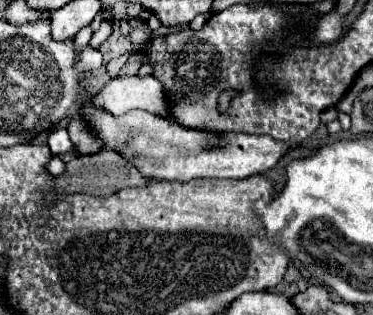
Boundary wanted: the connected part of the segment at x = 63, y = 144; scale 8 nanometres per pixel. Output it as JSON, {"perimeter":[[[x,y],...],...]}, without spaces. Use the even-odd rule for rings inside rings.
{"perimeter":[[[65,128],[51,130],[47,144],[49,144],[53,156],[65,156],[65,154],[69,154],[69,152],[75,150],[75,146],[73,146],[73,142],[71,142],[71,138],[69,138],[69,134],[67,134]]]}

